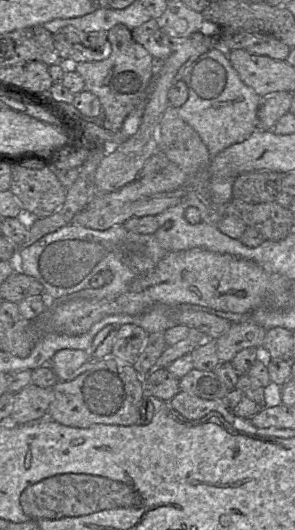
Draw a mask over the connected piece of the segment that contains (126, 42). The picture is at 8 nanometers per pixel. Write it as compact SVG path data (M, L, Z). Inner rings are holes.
M118 24L116 26L114 26L112 29L110 29L107 32L107 37L108 37L108 41L111 44L112 47L112 52L111 55L102 61L86 61L86 62L80 62L77 64L72 64L71 68L73 68L77 73L79 73L82 78L84 79L85 82L85 89L92 92L93 94L95 94L99 100L100 100L100 104L102 107L102 116L101 116L101 123L102 126L110 131L119 131L122 126L123 126L123 122L125 120L125 118L127 117L127 115L132 112L134 109L136 109L137 107L142 107L142 114L143 114L143 107L149 97L149 85L152 82L152 79L155 75L155 62L156 60L152 57L152 55L139 43L137 43L133 37L132 37L132 31L130 29L128 29L125 25L123 24Z

